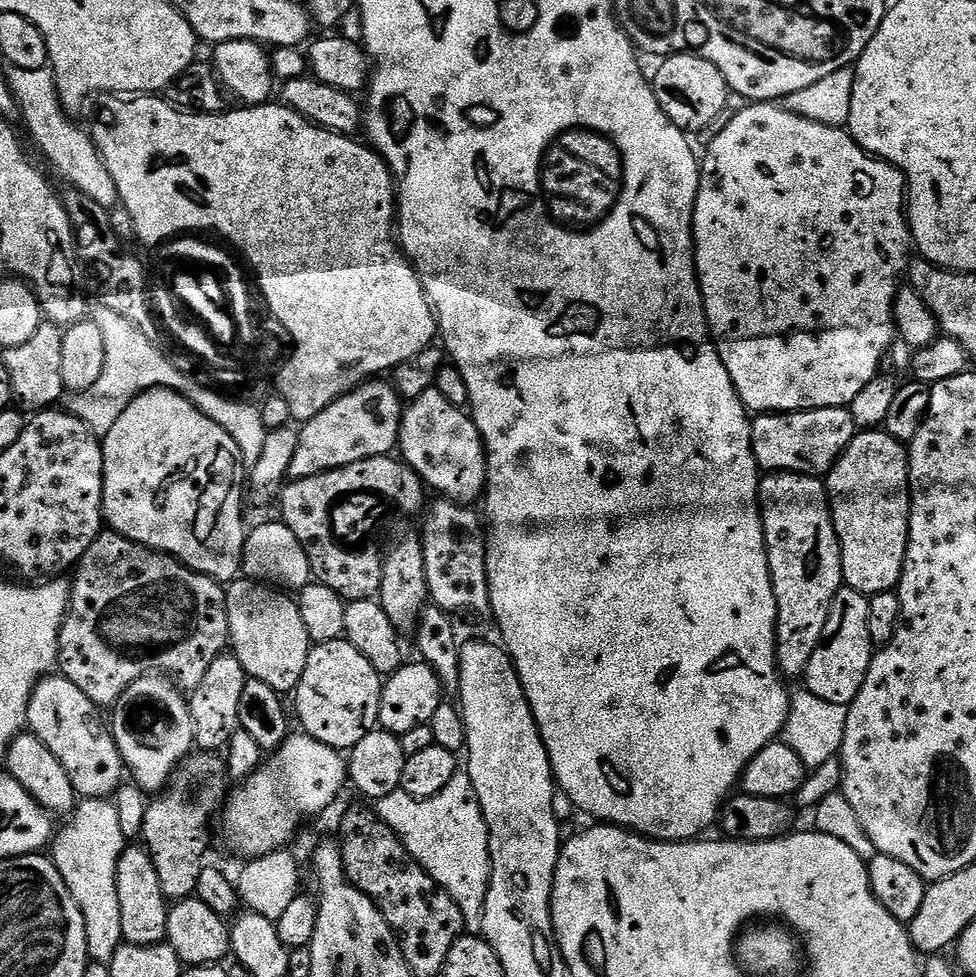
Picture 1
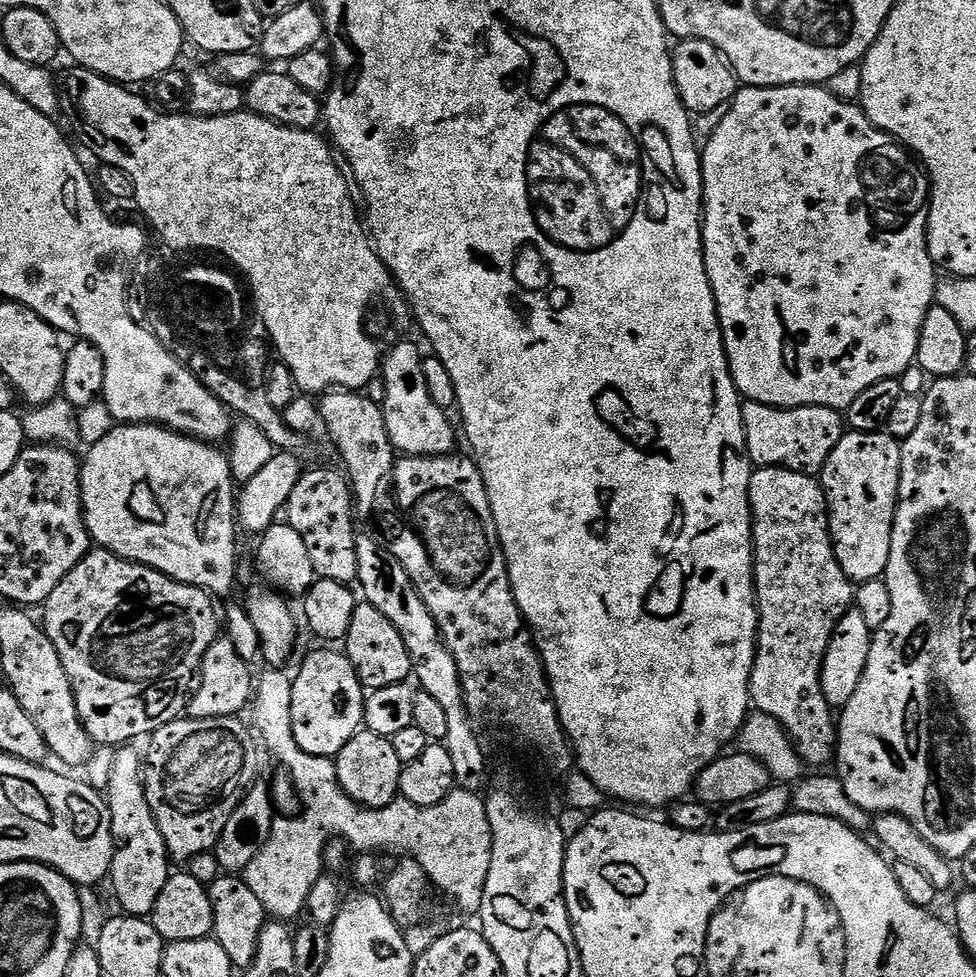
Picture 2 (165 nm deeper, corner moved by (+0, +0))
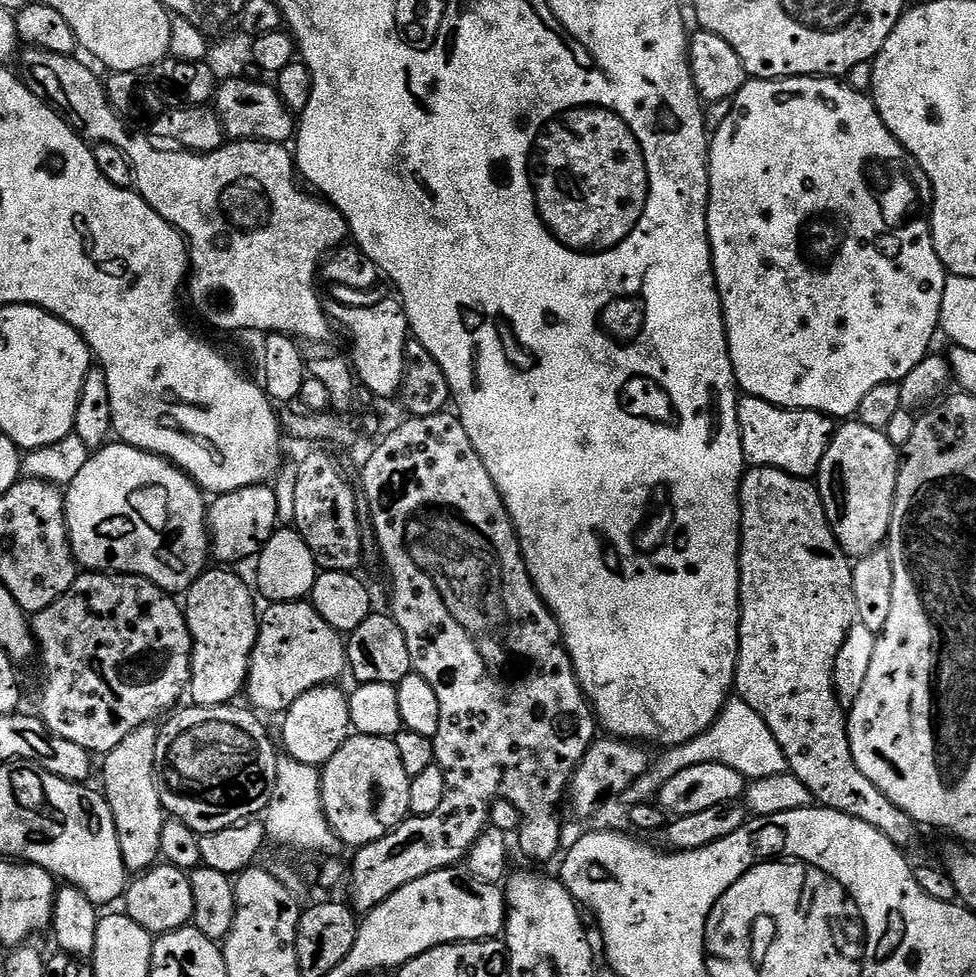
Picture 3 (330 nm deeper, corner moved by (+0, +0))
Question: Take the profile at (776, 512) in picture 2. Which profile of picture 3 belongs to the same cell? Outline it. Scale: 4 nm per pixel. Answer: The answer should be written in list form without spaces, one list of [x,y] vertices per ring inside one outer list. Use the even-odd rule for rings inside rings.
[[[752,466],[745,471],[744,479],[740,482],[740,649],[736,659],[735,695],[749,704],[764,719],[766,726],[770,726],[770,734],[778,738],[778,746],[782,746],[782,754],[786,754],[788,771],[799,778],[802,786],[806,786],[806,790],[810,790],[812,799],[817,805],[833,808],[842,814],[850,814],[850,818],[858,818],[866,822],[866,826],[874,826],[874,830],[886,834],[886,838],[890,838],[890,842],[898,846],[898,850],[908,859],[909,864],[919,866],[929,859],[928,848],[920,837],[921,825],[912,820],[910,814],[906,814],[906,810],[898,810],[898,806],[894,806],[890,798],[886,798],[886,794],[882,794],[882,790],[878,790],[878,786],[874,786],[874,782],[870,782],[870,778],[866,778],[866,774],[858,770],[848,741],[846,712],[841,708],[840,700],[836,697],[836,687],[832,684],[838,650],[842,650],[842,642],[846,642],[846,634],[858,622],[856,618],[858,602],[854,602],[852,569],[850,557],[840,549],[834,538],[832,527],[826,518],[819,487],[815,483],[798,476],[791,476],[777,468]]]

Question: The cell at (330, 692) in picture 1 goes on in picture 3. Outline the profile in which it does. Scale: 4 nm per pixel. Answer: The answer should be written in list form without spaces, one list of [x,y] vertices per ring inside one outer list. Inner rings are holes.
[[[323,684],[321,688],[306,690],[306,694],[302,694],[302,698],[298,698],[289,706],[288,711],[283,713],[284,729],[281,730],[280,736],[284,739],[283,751],[290,758],[323,766],[330,758],[334,758],[336,751],[348,741],[353,731],[348,696],[336,687],[340,686]]]

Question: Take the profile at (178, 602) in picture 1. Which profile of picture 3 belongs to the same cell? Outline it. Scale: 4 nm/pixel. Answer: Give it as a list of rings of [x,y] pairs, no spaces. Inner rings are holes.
[[[88,570],[77,575],[70,590],[66,590],[62,598],[58,598],[46,610],[37,612],[31,617],[32,634],[36,637],[38,645],[38,660],[44,663],[44,672],[48,675],[44,680],[44,693],[40,696],[38,718],[48,727],[53,737],[66,738],[66,742],[74,742],[74,746],[82,746],[93,754],[107,754],[110,750],[114,750],[114,746],[118,746],[118,742],[122,742],[122,738],[126,738],[126,734],[138,730],[144,724],[159,721],[165,713],[181,703],[180,695],[183,697],[187,693],[188,680],[192,677],[192,632],[188,629],[183,607],[172,600],[175,599],[169,593],[142,576]]]

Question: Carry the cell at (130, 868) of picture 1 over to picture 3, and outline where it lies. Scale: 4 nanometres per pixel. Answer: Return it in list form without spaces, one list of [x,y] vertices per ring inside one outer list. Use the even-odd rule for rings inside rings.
[[[155,723],[144,724],[138,730],[126,734],[114,750],[103,757],[104,788],[102,795],[108,801],[118,842],[122,850],[122,862],[129,873],[147,872],[161,859],[162,826],[166,813],[156,785],[156,751],[160,737]]]

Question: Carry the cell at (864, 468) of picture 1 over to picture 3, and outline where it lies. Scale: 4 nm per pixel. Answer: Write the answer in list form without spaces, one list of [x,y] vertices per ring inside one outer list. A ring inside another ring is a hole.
[[[844,422],[835,429],[832,441],[820,463],[818,487],[826,510],[826,518],[832,527],[838,546],[850,558],[859,558],[876,551],[887,541],[894,498],[896,497],[896,473],[898,448],[891,444],[884,430],[871,428],[859,422]]]

